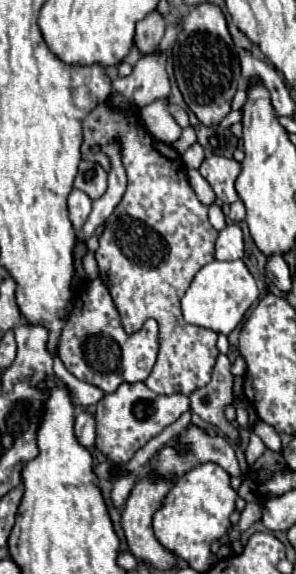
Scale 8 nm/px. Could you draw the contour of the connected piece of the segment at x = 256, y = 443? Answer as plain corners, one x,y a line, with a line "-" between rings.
252,433
250,435
250,445
246,449
246,461
248,461
248,465
252,465
264,451
266,451
266,445
262,443
262,439
258,435

